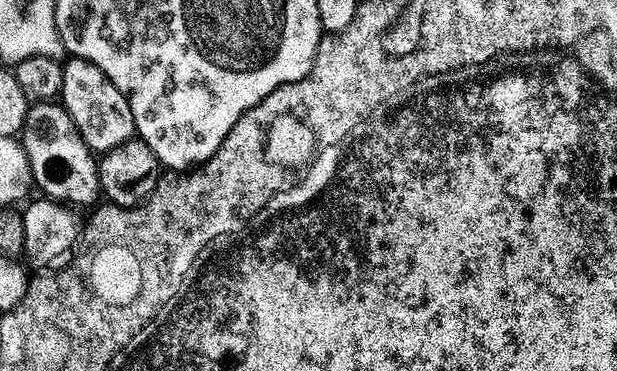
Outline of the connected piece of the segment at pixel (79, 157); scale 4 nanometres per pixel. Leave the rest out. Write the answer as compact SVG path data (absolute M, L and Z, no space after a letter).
M61 103L31 105L20 133L20 143L28 156L33 183L38 190L42 189L40 191L45 197L74 206L93 205L99 199L101 189L97 159Z

